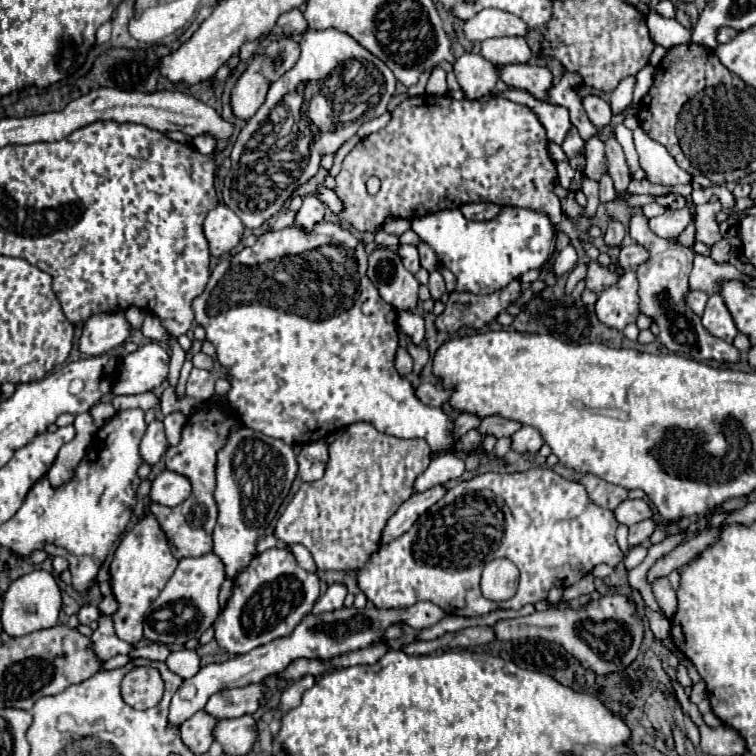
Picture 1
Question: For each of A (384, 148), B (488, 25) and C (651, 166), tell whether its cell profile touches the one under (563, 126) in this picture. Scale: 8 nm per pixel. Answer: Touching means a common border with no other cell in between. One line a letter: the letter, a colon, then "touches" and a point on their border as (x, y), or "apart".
A: touches (530, 110)
B: apart
C: apart

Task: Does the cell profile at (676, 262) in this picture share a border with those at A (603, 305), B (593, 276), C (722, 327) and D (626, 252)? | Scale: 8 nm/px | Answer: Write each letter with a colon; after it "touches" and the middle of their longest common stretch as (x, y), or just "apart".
A: touches (637, 290)
B: apart
C: touches (711, 333)
D: touches (646, 253)

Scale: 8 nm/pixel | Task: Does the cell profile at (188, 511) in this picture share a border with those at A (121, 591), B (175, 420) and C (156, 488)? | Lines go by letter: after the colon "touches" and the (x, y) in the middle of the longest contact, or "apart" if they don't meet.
A: touches (165, 535)
B: touches (180, 434)
C: touches (185, 498)

